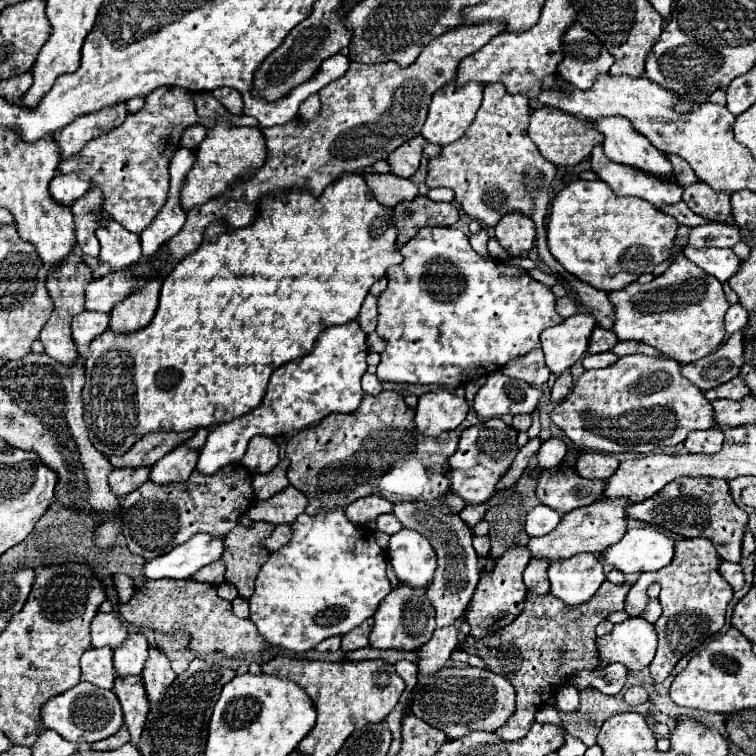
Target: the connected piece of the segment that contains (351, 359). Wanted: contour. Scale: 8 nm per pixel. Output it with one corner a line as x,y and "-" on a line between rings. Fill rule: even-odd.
357,320
323,330
317,336
311,354
291,360
279,366
275,374
271,374
271,382
261,406
251,410
251,414
245,414
243,418
235,418
231,422
223,422
209,432
207,442
201,448
197,470
201,474
215,474
225,464
239,462
247,450
249,440
257,434
275,438
307,428
311,424
319,424
331,412
357,410
363,396
361,376
367,372
365,358
369,350
365,340
367,334
361,330

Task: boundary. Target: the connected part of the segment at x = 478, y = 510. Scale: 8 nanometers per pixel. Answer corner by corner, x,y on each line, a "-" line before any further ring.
481,502
481,504
475,504
475,506
465,506
463,510
461,510
461,520
467,524
467,526
475,526
479,520
483,520
483,516
485,516
485,512
487,512
487,502

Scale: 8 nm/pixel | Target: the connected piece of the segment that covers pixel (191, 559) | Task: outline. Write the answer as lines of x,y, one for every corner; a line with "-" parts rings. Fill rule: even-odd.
195,534
169,554
153,558
145,564
145,576
157,578
189,578
195,570
219,560
225,552
225,540
211,534

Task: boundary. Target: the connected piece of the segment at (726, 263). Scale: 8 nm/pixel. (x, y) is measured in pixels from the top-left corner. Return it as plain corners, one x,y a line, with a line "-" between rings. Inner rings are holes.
689,246
689,260
695,262
701,270
707,270
707,274
715,276
721,282
727,282
731,274
735,274
735,268
739,268
741,260
727,248
701,248
695,250

